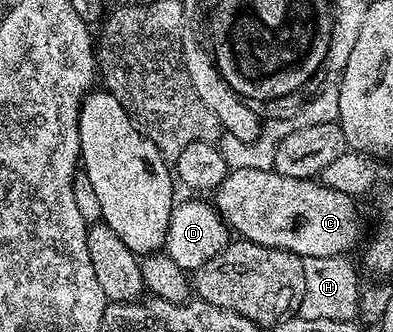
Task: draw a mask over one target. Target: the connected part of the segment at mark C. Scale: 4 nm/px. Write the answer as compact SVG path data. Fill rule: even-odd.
M234 169L229 171L227 178L217 186L214 193L214 207L217 212L220 213L221 218L229 229L237 237L249 240L255 244L261 244L262 246L270 246L271 248L277 248L278 250L286 250L287 252L293 252L295 256L305 258L330 258L331 256L344 256L348 254L352 247L356 243L359 245L360 240L360 212L356 209L357 201L351 196L346 194L338 194L338 190L330 190L330 186L321 184L319 179L313 178L311 180L303 180L302 178L286 178L280 172L273 169Z

